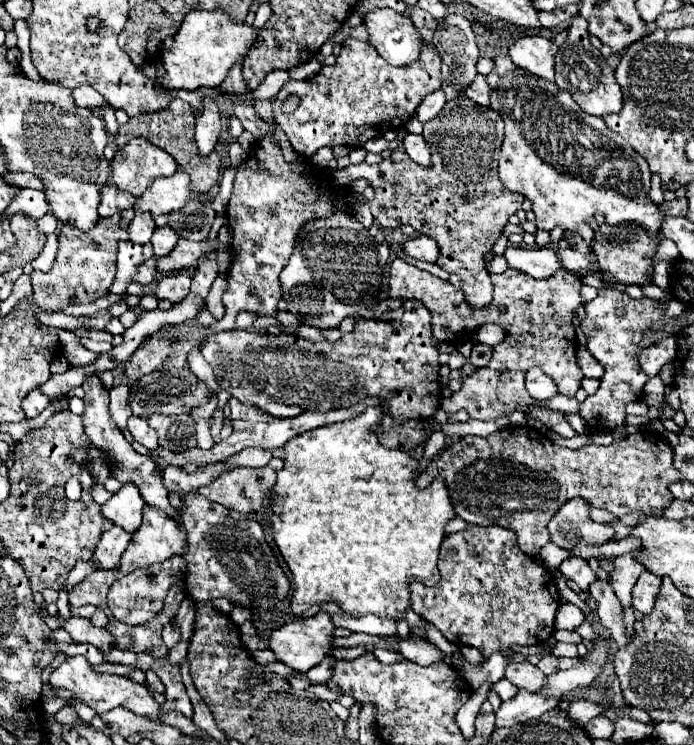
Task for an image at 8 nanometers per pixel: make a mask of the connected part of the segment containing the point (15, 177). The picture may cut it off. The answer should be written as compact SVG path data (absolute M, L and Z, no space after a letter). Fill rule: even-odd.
M6 172L4 174L4 180L10 182L10 184L16 184L20 188L36 188L41 186L41 190L44 188L44 184L40 182L40 178L36 178L34 174L24 174L24 172Z

